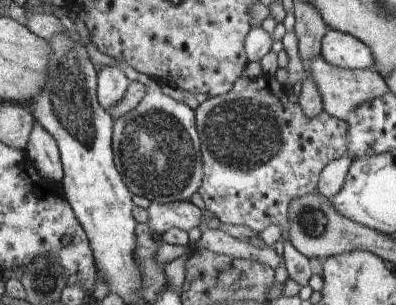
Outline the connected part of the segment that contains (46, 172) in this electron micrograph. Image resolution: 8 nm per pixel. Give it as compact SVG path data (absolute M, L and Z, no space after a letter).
M39 123L32 126L26 151L29 153L33 164L39 169L41 176L51 182L61 182L64 170L60 159L60 152L53 136Z

